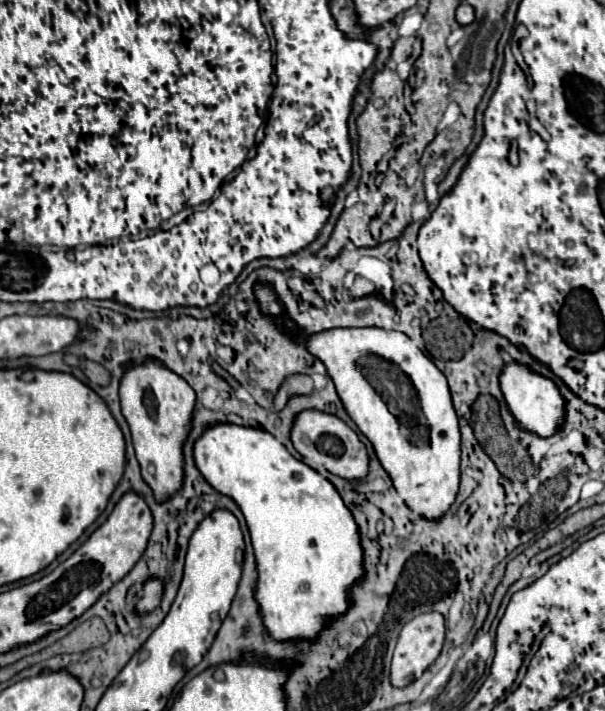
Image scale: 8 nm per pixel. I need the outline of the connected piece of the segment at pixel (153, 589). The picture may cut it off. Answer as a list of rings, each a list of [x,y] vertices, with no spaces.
[[[149,579],[149,581],[143,585],[143,591],[141,591],[141,597],[139,597],[139,603],[137,603],[137,611],[139,611],[139,613],[149,613],[149,611],[153,611],[153,609],[159,605],[159,601],[161,601],[161,591],[163,591],[161,581]]]

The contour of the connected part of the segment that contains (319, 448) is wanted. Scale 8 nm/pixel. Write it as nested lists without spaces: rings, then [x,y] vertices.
[[[321,411],[299,413],[295,419],[295,425],[293,425],[293,431],[291,431],[291,441],[297,449],[297,453],[305,461],[319,463],[333,475],[339,475],[339,477],[349,479],[349,481],[365,479],[369,475],[367,447],[361,443],[357,433],[335,415],[327,415]]]

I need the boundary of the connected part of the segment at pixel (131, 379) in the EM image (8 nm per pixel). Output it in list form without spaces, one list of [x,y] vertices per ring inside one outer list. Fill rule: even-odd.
[[[157,361],[129,369],[119,387],[121,409],[129,423],[141,477],[151,487],[155,501],[169,501],[183,487],[183,441],[187,441],[195,409],[195,391],[183,377]]]

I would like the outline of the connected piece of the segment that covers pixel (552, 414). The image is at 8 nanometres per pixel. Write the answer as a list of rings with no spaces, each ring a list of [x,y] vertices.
[[[515,361],[505,365],[505,371],[501,375],[501,391],[505,395],[509,411],[523,429],[533,431],[541,437],[549,437],[563,423],[563,399],[557,385],[551,379],[531,373],[525,365],[519,365]]]

